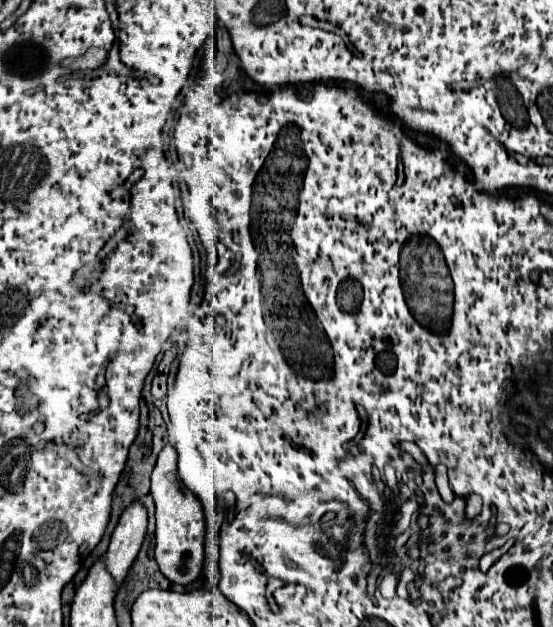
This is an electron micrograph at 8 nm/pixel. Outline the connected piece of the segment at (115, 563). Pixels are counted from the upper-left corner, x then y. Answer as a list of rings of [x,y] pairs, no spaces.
[[[133,503],[121,515],[105,555],[105,567],[115,579],[117,589],[123,585],[133,561],[137,559],[145,533],[147,533],[147,511],[143,509],[141,503]]]

